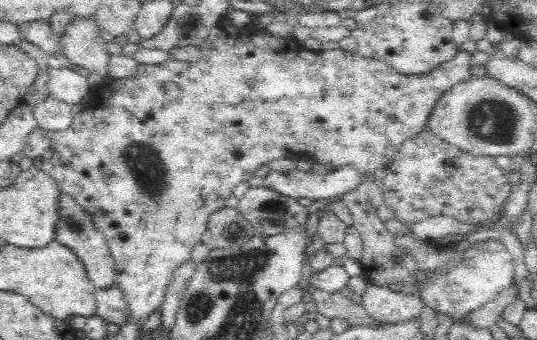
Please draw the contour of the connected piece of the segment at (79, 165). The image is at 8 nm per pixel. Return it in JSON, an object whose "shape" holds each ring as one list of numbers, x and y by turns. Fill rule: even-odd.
{"shape":[[228,18,225,21,218,21,209,29,207,39,197,46,199,55,196,56,195,60,181,61,170,58,163,63,154,65,138,63,137,71,131,76,117,80,111,79,109,82,101,83,92,88,89,92,89,100,84,104,84,109,72,114,72,123,69,129,50,131,52,147,41,157,42,168,57,180,61,192,67,194,75,206,84,209,91,216,95,229,105,236,106,243,109,244,116,261,115,271,118,285,123,290,125,299,129,302,131,322,137,321,141,317,145,317,146,320,158,306,162,305,175,270,186,261,191,260,192,247,196,243,200,243,203,234,208,231,210,215,225,208,225,201,232,195,234,187,247,181,247,178,254,175,261,165,265,165,273,159,285,157,295,161,311,159,315,163,327,165,332,170,341,169,343,166,353,166,353,169,359,174,372,176,377,169,382,169,391,163,403,141,426,128,434,113,434,107,442,98,443,93,470,78,469,61,471,55,464,51,460,51,451,61,442,63,441,66,437,66,427,73,403,75,395,70,391,64,383,60,365,57,357,51,345,51,341,48,332,48,330,45,319,50,319,53,313,53,313,50,307,50,293,38,281,39,273,51,271,41,275,41,275,39,271,39,269,34,265,33,265,29,253,29,252,23,245,26,245,29,241,29,241,33,239,33,239,26,233,24]]}

